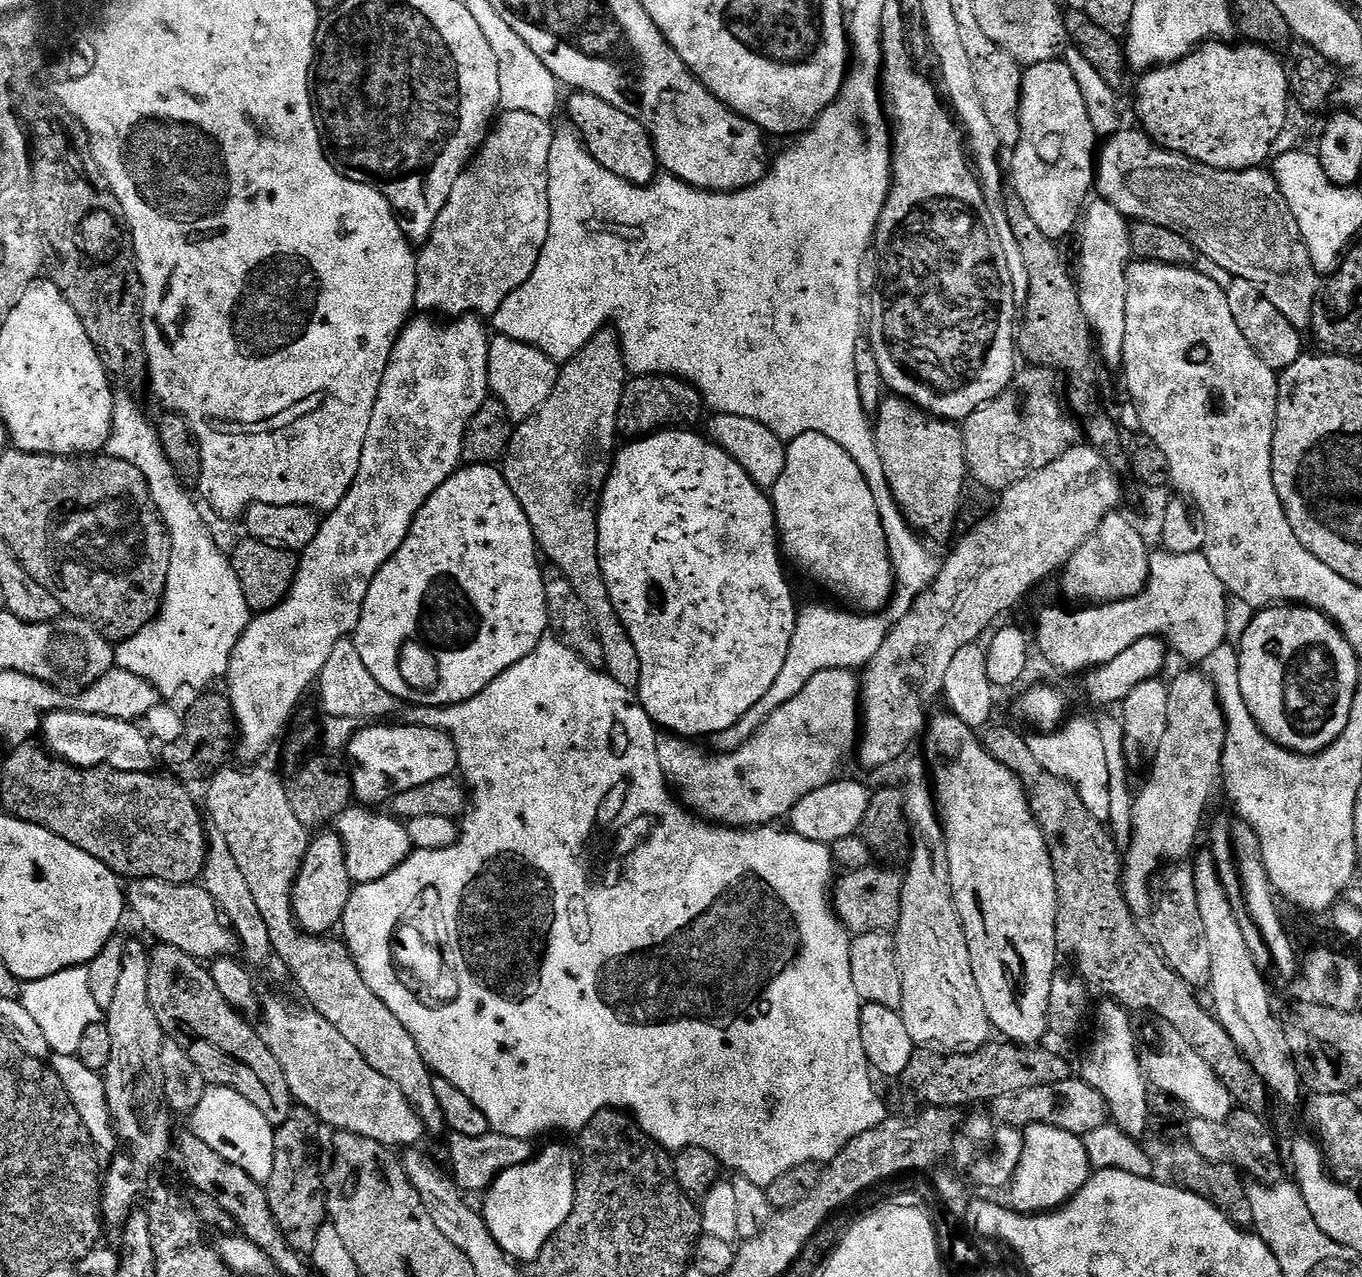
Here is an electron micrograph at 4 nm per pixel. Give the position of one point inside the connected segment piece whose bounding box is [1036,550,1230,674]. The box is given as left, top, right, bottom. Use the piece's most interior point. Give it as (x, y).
(1184, 602)

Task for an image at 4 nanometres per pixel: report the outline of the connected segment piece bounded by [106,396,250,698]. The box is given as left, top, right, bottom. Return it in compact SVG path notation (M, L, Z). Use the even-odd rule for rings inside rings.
M128 396L119 397L112 405L112 433L106 452L142 470L172 543L170 574L160 612L138 634L115 645L115 667L146 678L164 698L172 698L168 696L183 688L207 689L215 680L227 677L230 658L250 619L246 594L242 594L231 559L216 545L195 502L184 493L185 485L176 477L160 445L157 425L151 424Z

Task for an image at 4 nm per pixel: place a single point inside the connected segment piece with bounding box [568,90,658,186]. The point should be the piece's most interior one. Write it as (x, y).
(619, 142)

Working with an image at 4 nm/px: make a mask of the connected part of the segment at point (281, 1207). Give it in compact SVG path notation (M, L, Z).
M293 1107L292 1113L274 1134L274 1170L266 1185L270 1214L280 1224L286 1242L295 1252L310 1254L315 1248L320 1227L328 1220L322 1164L316 1161L316 1135L322 1131L320 1120L305 1108Z

